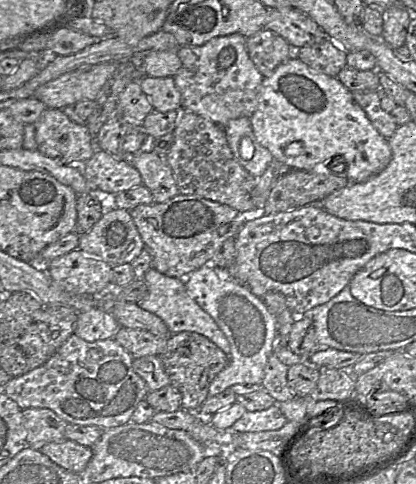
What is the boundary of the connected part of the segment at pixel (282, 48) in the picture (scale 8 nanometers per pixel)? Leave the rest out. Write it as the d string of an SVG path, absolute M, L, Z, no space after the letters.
M268 29L246 38L246 47L263 78L271 76L281 64L295 55L294 48L283 37Z

